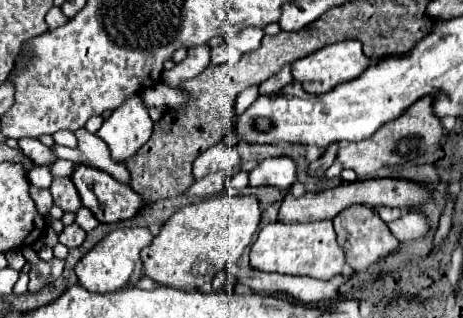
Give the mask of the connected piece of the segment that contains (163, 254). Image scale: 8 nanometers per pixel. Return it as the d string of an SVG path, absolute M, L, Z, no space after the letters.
M219 196L179 208L141 252L145 276L153 278L157 284L181 290L199 288L205 282L211 282L219 270L225 270L229 262L241 258L261 224L261 216L263 210L257 196Z

